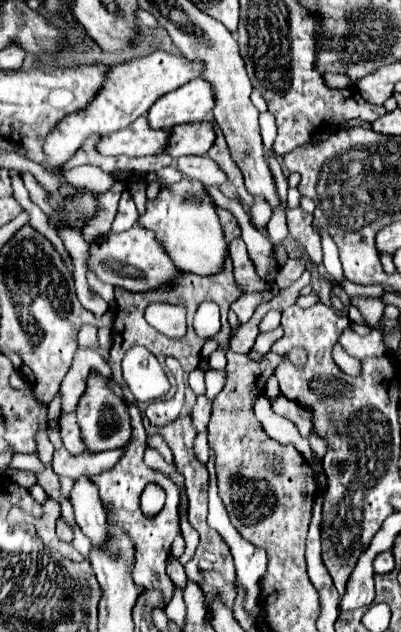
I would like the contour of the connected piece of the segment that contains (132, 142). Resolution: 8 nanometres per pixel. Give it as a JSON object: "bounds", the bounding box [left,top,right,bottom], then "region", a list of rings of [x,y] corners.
{"bounds":[96,116,168,156],"region":[[[140,116],[140,120],[136,120],[126,130],[100,138],[96,150],[102,156],[118,156],[118,154],[148,156],[148,154],[162,154],[166,142],[168,142],[168,132],[152,130],[146,122],[146,116]]]}

